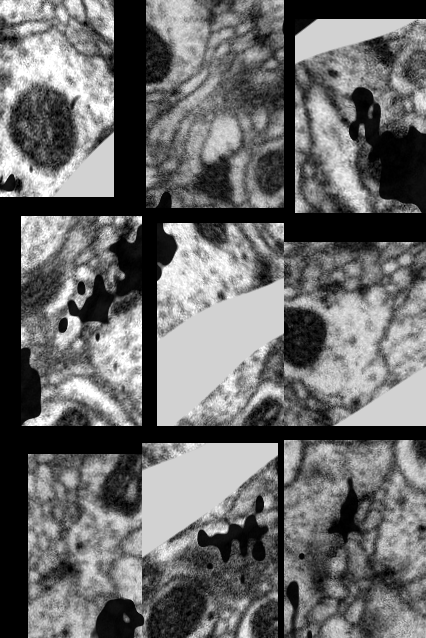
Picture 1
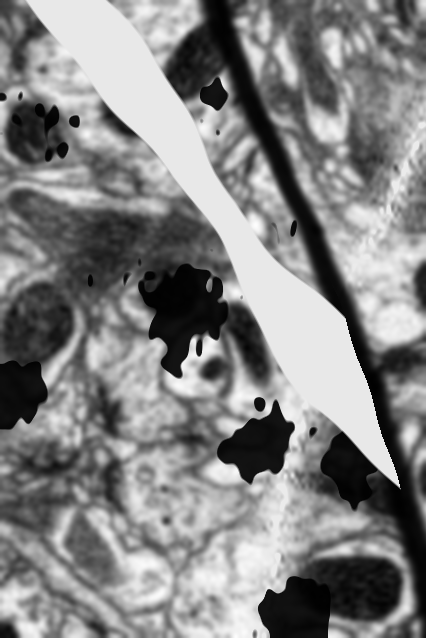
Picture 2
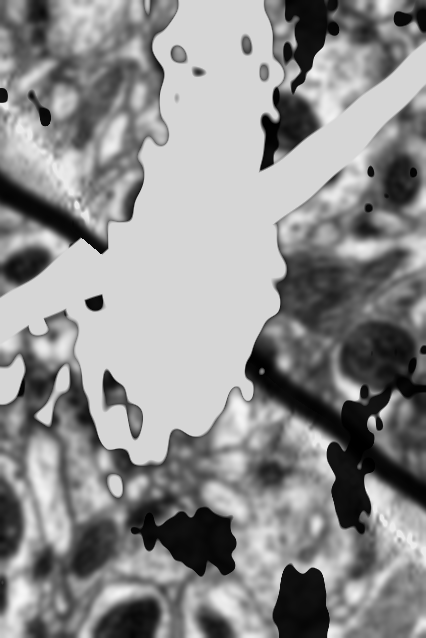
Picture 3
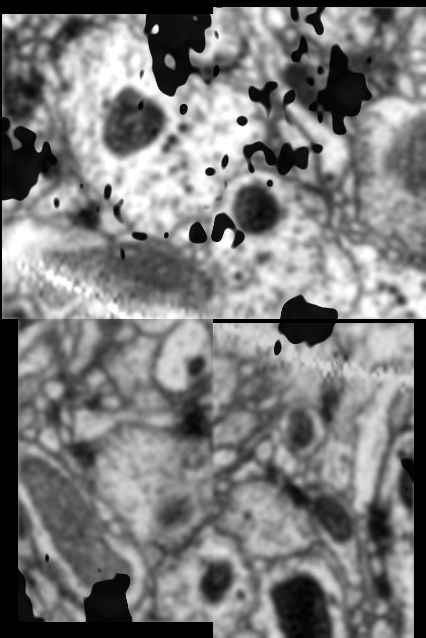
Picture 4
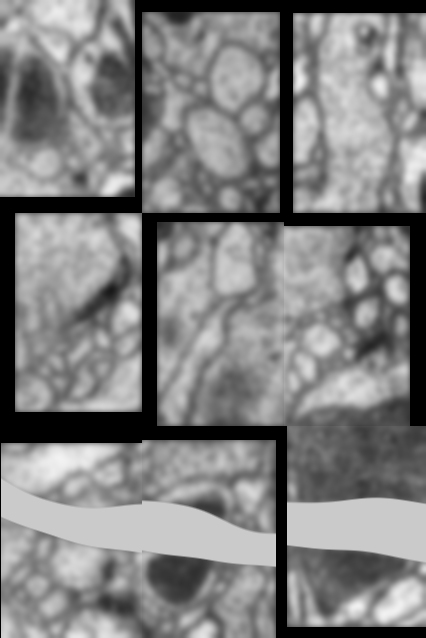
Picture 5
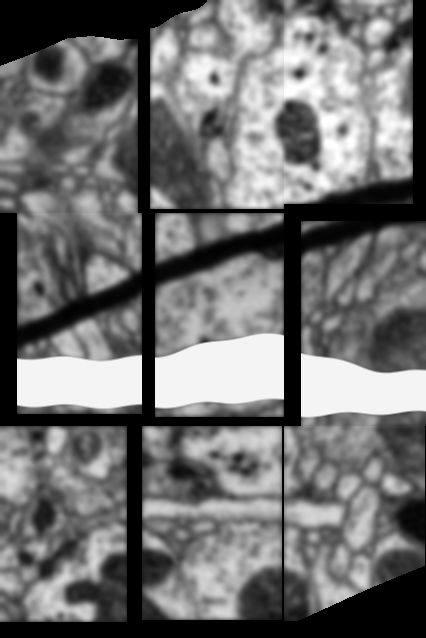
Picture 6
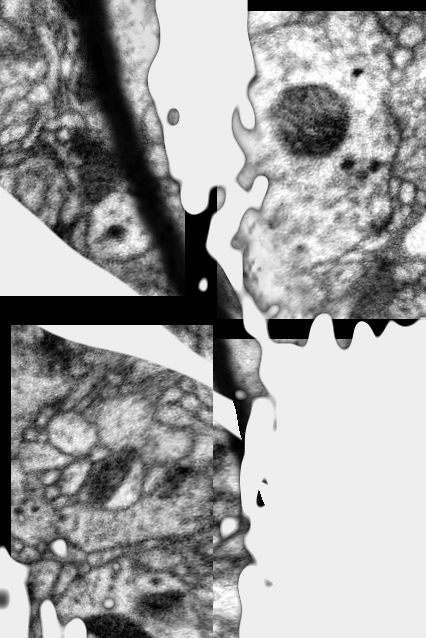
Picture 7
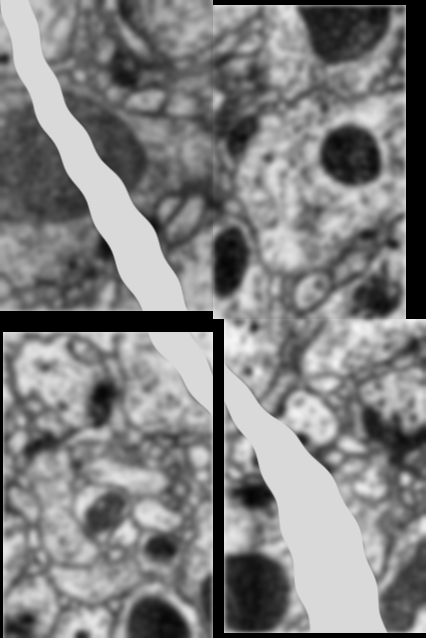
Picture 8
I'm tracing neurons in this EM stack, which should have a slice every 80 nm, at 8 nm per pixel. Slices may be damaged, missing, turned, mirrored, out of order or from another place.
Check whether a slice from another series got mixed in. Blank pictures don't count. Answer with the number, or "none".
5

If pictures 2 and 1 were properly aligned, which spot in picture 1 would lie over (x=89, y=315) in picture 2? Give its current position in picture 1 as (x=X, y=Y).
(x=236, y=629)

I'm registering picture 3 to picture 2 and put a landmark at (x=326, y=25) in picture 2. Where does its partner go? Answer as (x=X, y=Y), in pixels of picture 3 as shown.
(x=71, y=87)

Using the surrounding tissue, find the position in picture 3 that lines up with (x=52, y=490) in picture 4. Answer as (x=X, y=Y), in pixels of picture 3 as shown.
(x=413, y=581)

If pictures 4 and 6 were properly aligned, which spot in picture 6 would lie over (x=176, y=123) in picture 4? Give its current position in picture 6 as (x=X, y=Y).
(x=315, y=173)

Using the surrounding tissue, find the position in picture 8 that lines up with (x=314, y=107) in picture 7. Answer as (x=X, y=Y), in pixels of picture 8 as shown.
(x=359, y=153)

